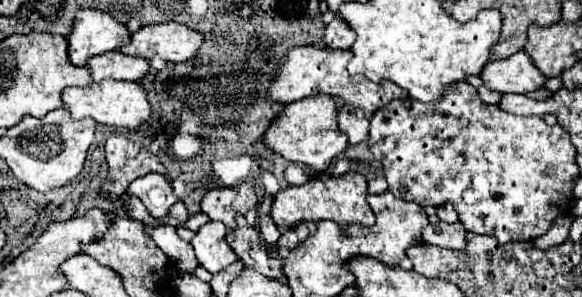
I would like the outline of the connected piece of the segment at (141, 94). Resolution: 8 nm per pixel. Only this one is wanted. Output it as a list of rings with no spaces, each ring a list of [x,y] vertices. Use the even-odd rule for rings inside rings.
[[[117,79],[99,81],[89,87],[83,87],[83,89],[69,87],[67,91],[63,91],[63,103],[65,103],[65,109],[69,109],[73,119],[91,117],[91,119],[105,123],[105,125],[129,127],[129,129],[137,129],[139,125],[147,123],[153,115],[153,107],[147,101],[147,91],[139,83],[117,81]]]

